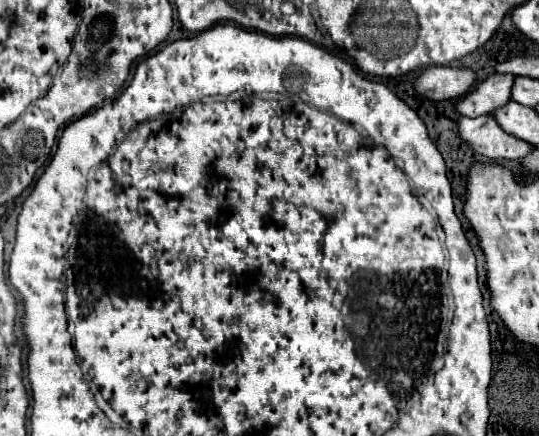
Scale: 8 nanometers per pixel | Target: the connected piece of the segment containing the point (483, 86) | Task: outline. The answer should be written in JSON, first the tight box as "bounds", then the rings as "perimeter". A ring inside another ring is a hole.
{"bounds":[457,74,515,118],"perimeter":[[[491,74],[457,104],[457,110],[469,118],[477,118],[489,114],[491,110],[497,110],[511,100],[513,80],[515,76],[511,74]]]}

